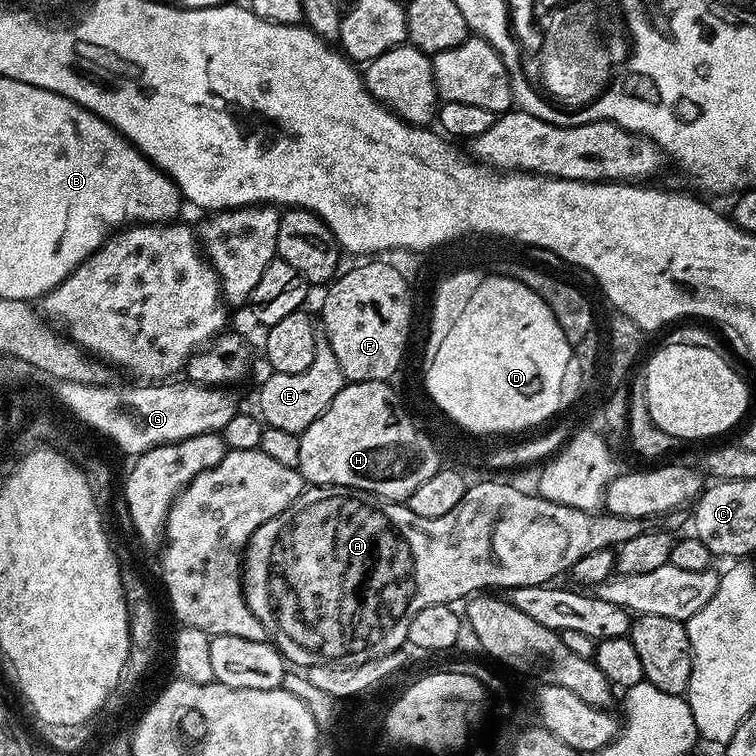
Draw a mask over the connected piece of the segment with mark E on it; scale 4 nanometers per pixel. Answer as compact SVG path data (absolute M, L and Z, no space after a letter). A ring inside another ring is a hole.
M323 334L316 337L316 349L314 350L314 362L310 362L310 367L302 370L302 374L282 374L281 372L272 372L264 380L264 385L260 388L260 409L258 415L267 427L277 428L278 430L290 430L290 434L299 436L334 402L334 398L344 389L344 375L342 366L338 366L338 358L334 358L334 350L330 350L328 340Z

